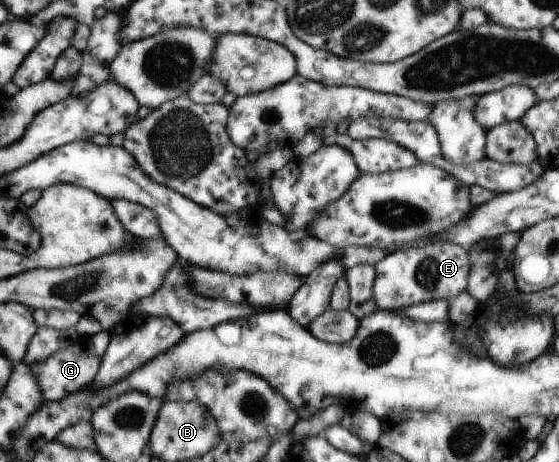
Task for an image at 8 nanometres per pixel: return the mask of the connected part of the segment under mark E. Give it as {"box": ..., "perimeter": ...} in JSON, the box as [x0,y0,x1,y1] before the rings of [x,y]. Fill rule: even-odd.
{"box":[373,241,470,311],"perimeter":[[[437,241],[421,247],[397,249],[377,265],[373,294],[378,309],[401,311],[423,302],[450,301],[466,291],[470,277],[470,256],[458,243]]]}

